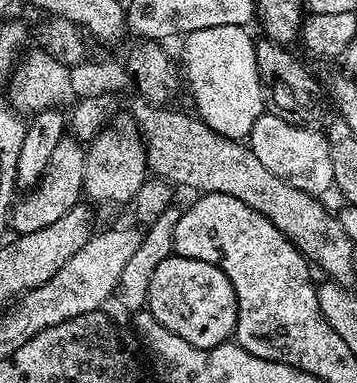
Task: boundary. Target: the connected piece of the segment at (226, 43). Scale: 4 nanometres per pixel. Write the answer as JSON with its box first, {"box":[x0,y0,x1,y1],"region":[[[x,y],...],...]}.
{"box":[181,25,267,141],"region":[[[215,25],[215,29],[199,29],[195,33],[191,33],[190,35],[184,36],[184,39],[183,39],[182,43],[185,43],[185,44],[183,44],[182,47],[181,47],[181,59],[182,59],[183,62],[185,62],[185,71],[184,71],[184,67],[183,67],[183,75],[184,75],[184,78],[185,78],[185,75],[186,75],[187,78],[189,78],[189,91],[190,91],[191,94],[193,94],[194,105],[197,106],[196,114],[213,131],[218,131],[223,137],[227,137],[228,139],[235,139],[235,140],[238,140],[238,141],[248,140],[249,134],[251,133],[251,129],[255,125],[255,121],[258,119],[258,117],[260,115],[266,114],[266,111],[267,111],[267,92],[266,92],[266,90],[265,90],[265,88],[262,84],[261,75],[257,71],[257,49],[256,49],[256,46],[255,46],[255,39],[254,39],[254,36],[252,36],[252,37],[249,36],[247,32],[248,32],[248,30],[246,30],[245,27],[236,27],[235,25]]]}

